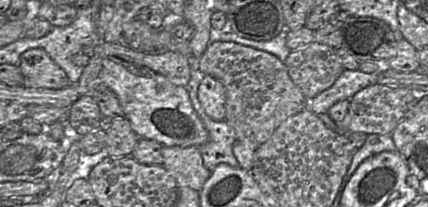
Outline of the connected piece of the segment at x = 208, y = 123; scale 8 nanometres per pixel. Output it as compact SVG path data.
M207 114L200 117L208 130L209 138L199 147L204 166L213 171L219 164L225 163L231 167L239 167L233 153L236 136L233 128L225 121L215 121Z

